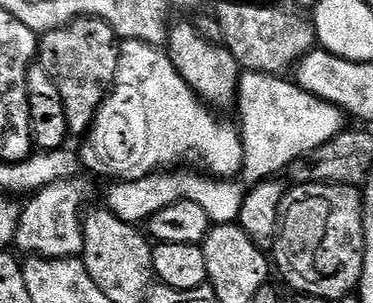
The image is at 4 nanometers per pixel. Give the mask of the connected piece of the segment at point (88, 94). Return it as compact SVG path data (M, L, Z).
M79 16L57 30L42 33L41 56L59 84L72 133L86 133L95 123L99 108L115 86L120 45L115 27L100 16Z

